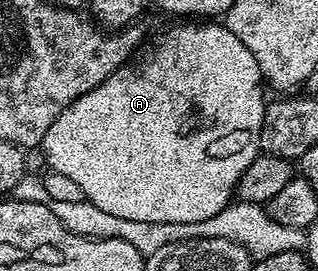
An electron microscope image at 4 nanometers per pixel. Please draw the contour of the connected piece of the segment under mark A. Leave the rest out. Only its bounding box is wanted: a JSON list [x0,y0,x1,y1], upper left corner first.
[41,21,269,223]

